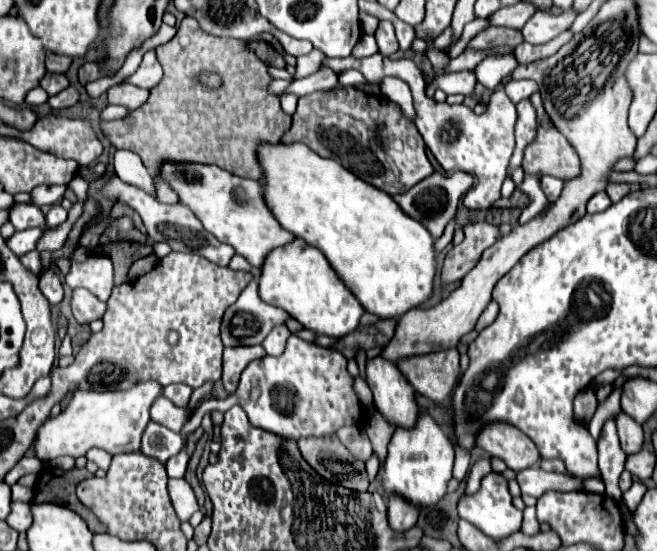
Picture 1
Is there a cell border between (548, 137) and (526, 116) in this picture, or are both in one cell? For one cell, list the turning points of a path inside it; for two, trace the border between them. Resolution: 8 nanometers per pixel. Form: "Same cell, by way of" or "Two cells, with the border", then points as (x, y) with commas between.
Two cells, with the border (521, 167), (524, 150), (536, 137), (537, 116), (530, 99)

